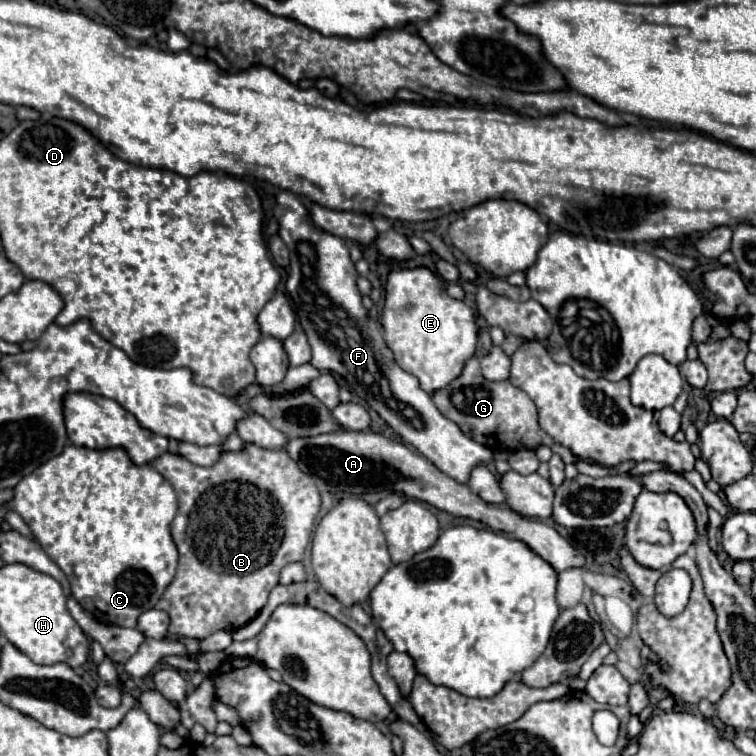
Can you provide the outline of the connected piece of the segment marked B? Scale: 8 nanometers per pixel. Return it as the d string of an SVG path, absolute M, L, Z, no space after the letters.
M251 442L245 444L243 450L239 450L239 452L223 452L221 458L209 468L195 466L189 460L185 460L181 456L173 456L169 452L159 456L153 462L153 466L157 468L159 474L163 474L171 482L171 486L173 486L173 490L177 494L177 500L179 500L179 512L177 512L173 524L171 524L171 536L173 536L177 548L179 548L179 568L177 568L177 574L175 574L173 582L163 592L163 596L159 598L155 608L165 610L171 616L171 632L173 632L173 636L187 636L187 638L199 640L199 638L209 636L211 632L217 632L217 630L229 630L231 632L231 630L237 630L237 628L245 626L267 604L267 596L269 596L271 588L279 582L281 568L285 564L289 564L289 562L297 562L297 560L303 558L305 546L307 546L311 530L313 530L315 516L319 514L319 508L321 508L321 498L319 498L319 490L317 490L315 482L305 472L299 470L299 466L285 454L285 450L265 450L265 448L261 448L257 444L251 444Z

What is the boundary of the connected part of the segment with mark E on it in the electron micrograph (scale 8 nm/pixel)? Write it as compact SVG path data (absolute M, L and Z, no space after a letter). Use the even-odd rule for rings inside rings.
M429 268L391 272L385 286L383 338L395 354L395 362L417 376L421 388L433 394L461 376L465 362L477 348L477 324L471 308L463 300L453 300L445 292L445 282Z

